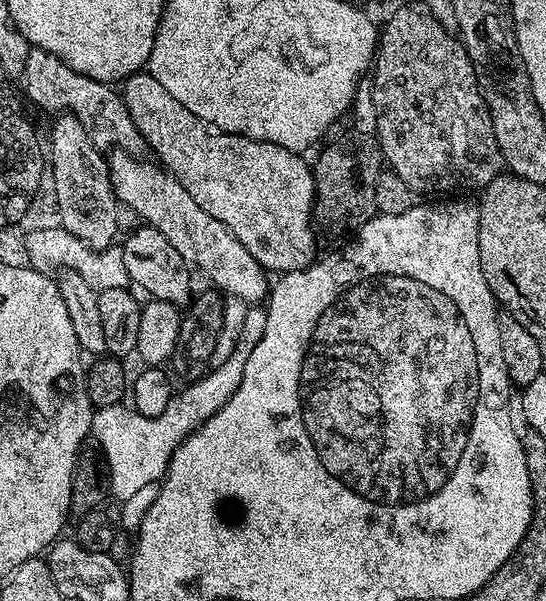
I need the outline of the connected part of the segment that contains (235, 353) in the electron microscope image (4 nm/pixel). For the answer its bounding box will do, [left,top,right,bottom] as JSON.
[90,298,266,501]

